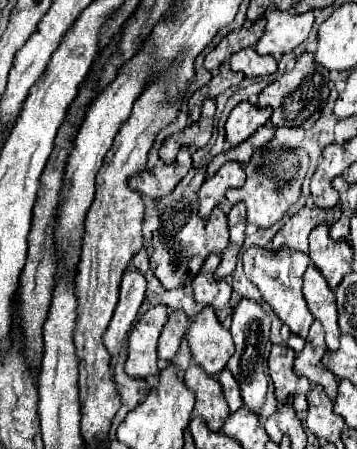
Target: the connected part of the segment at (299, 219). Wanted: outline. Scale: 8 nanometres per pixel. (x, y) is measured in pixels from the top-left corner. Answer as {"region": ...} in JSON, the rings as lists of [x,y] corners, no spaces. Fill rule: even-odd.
{"region":[[[304,206],[300,212],[296,212],[282,228],[280,232],[274,236],[274,250],[280,248],[290,248],[290,250],[298,250],[298,252],[308,252],[308,236],[312,232],[312,228],[316,228],[318,224],[336,224],[340,216],[340,208],[332,208],[332,210],[322,210],[322,208],[308,208]]]}

